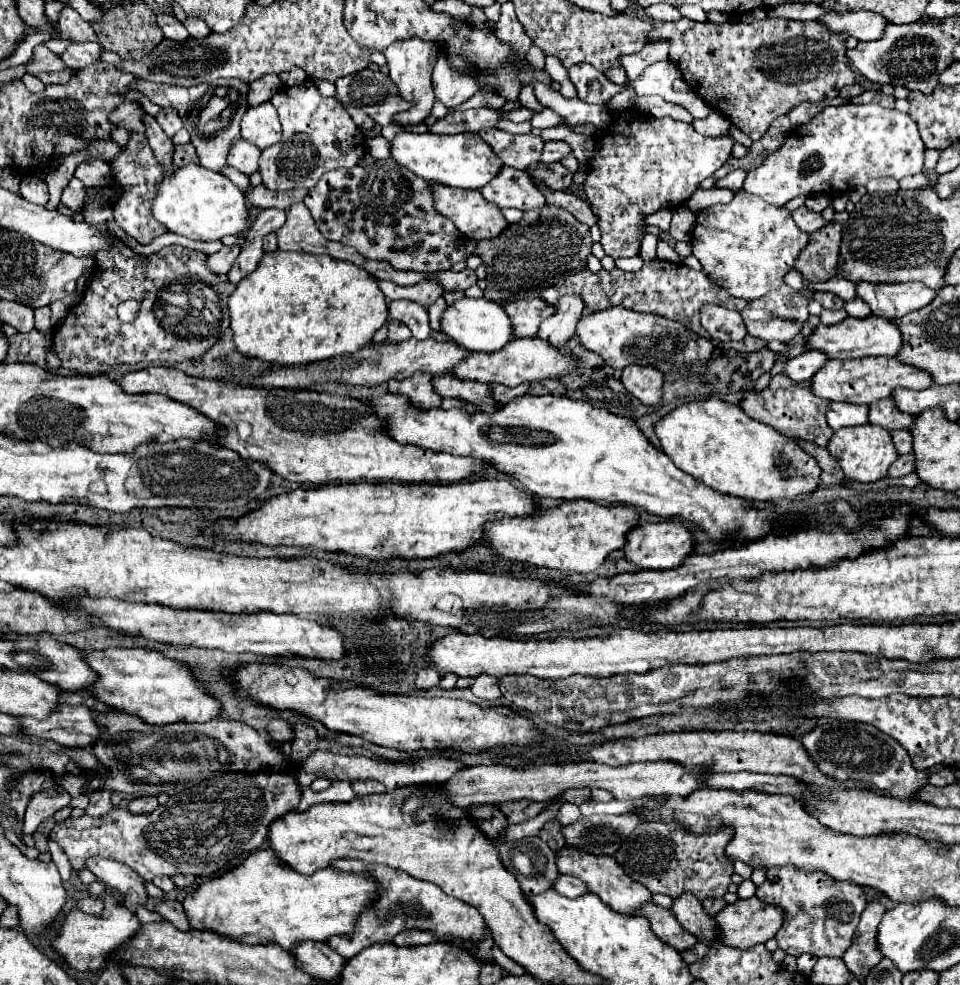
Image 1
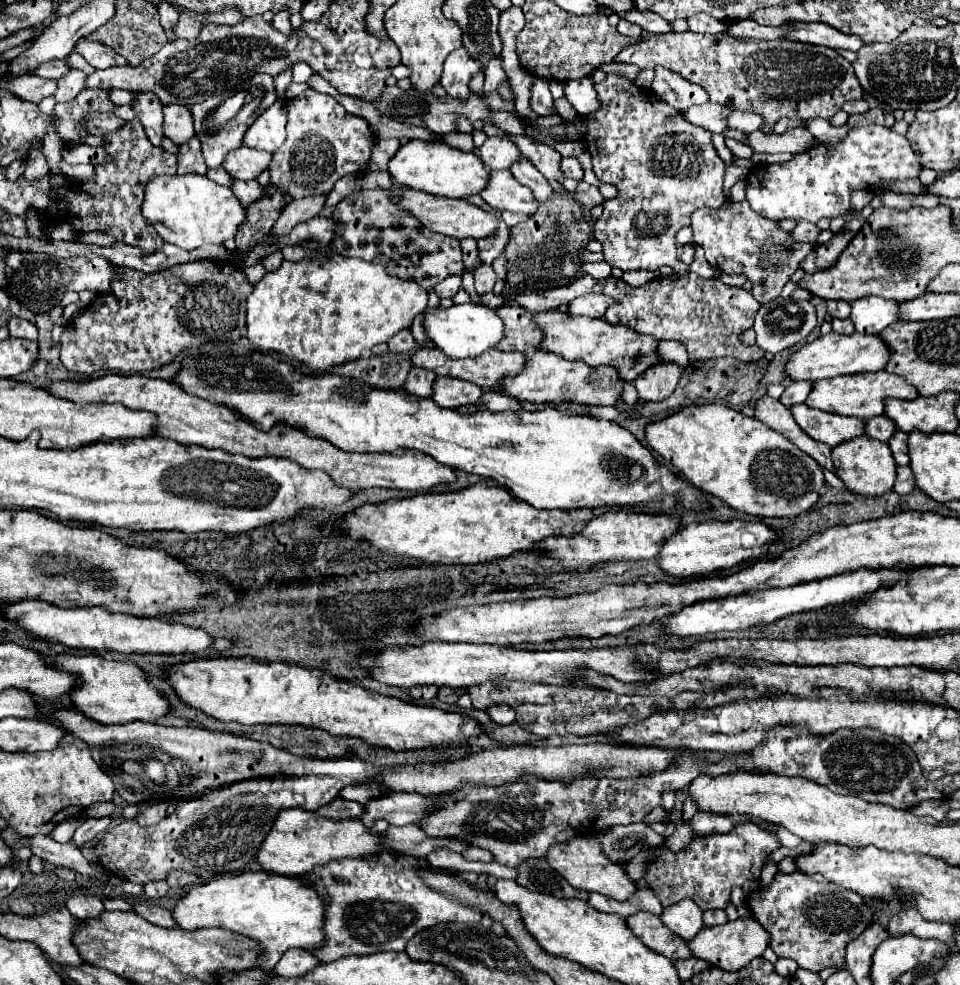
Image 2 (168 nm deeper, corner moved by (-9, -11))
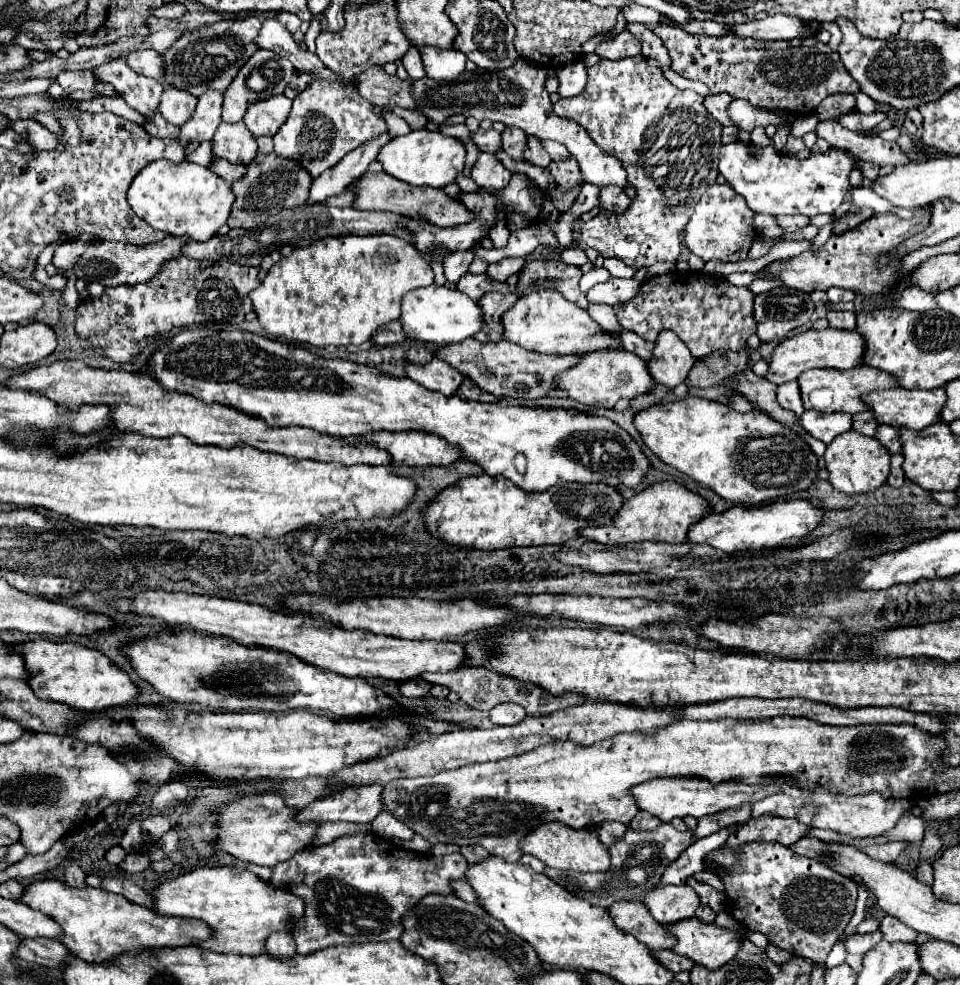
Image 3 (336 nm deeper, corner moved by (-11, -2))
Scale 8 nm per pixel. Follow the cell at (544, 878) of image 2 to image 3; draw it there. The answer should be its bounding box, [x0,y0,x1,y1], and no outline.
[543,806,751,908]

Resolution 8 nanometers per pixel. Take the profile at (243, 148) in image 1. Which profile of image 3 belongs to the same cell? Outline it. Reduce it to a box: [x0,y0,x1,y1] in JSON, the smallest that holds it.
[213,122,259,166]

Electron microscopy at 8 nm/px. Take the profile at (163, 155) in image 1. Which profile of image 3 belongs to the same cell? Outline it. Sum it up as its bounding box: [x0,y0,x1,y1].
[95,60,163,118]

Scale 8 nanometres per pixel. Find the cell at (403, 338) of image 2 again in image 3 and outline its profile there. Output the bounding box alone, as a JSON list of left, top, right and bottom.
[371,320,407,346]

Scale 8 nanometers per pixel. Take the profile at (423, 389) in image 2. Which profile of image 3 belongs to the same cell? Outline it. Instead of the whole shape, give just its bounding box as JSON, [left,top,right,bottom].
[407,346,433,364]

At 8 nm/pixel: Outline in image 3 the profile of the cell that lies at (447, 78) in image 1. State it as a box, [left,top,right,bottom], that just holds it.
[421,48,467,80]

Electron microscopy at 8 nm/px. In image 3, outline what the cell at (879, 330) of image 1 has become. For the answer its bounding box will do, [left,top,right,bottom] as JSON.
[767,328,865,384]

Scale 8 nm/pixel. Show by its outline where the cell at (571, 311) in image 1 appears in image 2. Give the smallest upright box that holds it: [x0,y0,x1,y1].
[569,293,615,317]

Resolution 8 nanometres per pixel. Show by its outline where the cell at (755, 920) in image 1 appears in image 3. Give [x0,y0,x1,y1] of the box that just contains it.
[669,918,747,968]

